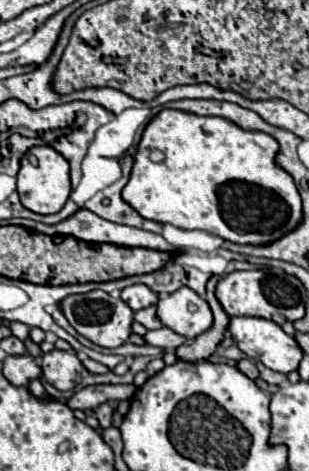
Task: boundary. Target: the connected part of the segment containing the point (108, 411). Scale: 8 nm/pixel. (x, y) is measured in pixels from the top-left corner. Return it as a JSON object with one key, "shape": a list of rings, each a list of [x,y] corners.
{"shape":[[[101,404],[101,406],[97,408],[95,416],[97,416],[97,420],[101,422],[101,428],[109,428],[109,426],[111,426],[111,418],[113,418],[113,408],[111,408],[111,404]]]}

